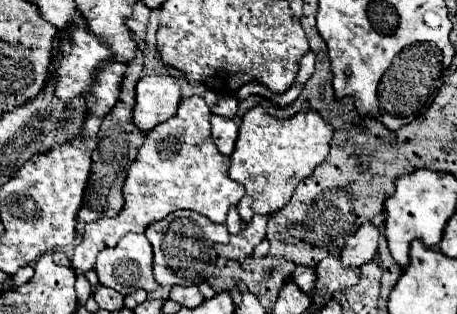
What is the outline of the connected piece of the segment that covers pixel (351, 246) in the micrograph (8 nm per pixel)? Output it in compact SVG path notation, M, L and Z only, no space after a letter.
M364 224L354 236L346 240L346 246L340 250L340 260L344 268L362 268L364 264L376 258L378 246L378 228Z

